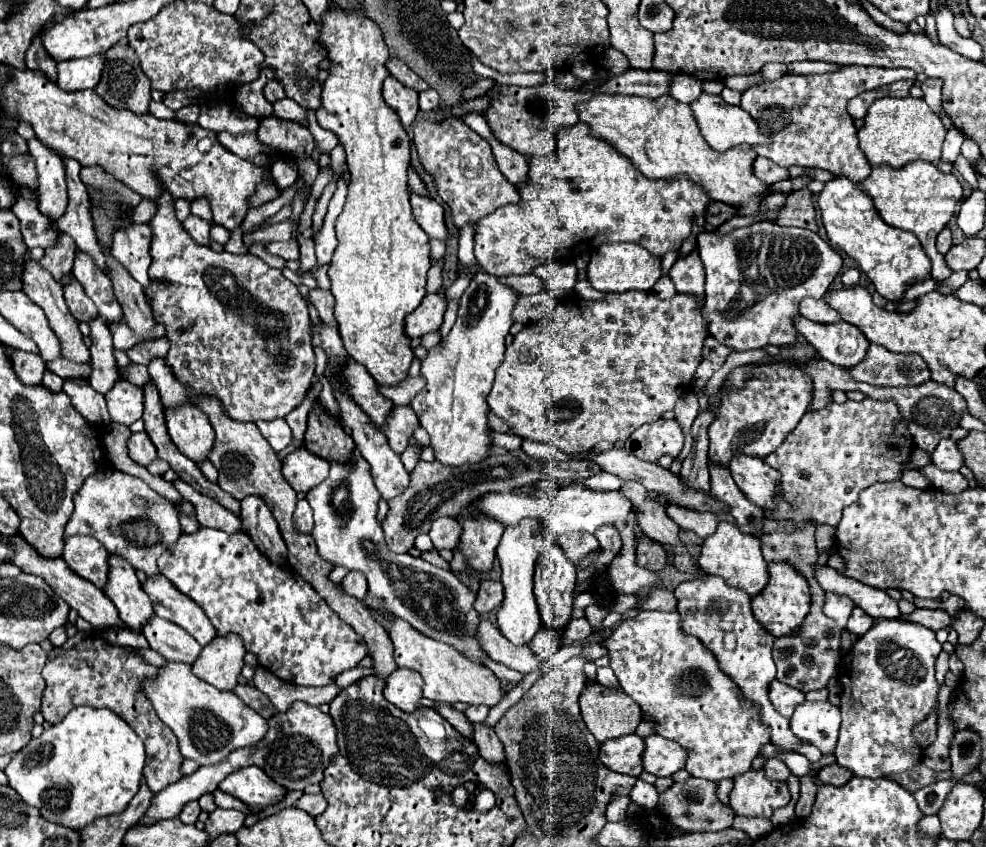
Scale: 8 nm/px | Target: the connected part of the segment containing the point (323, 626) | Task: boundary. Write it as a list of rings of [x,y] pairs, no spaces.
[[[202,528],[194,534],[182,534],[178,542],[158,558],[158,566],[182,594],[200,604],[220,636],[236,632],[244,640],[246,650],[258,654],[260,664],[284,682],[288,680],[298,686],[326,686],[336,674],[354,668],[366,656],[364,640],[338,618],[318,592],[292,570],[286,572],[276,564],[270,564],[244,532],[228,534],[224,530]]]

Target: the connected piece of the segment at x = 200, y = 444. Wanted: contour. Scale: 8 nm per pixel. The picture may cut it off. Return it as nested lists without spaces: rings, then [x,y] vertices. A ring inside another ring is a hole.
[[[180,406],[166,410],[166,426],[176,448],[200,464],[208,460],[210,448],[214,448],[214,430],[208,416],[196,406]]]

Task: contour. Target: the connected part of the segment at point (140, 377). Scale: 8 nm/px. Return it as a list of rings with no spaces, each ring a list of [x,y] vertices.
[[[130,362],[130,366],[126,366],[126,368],[118,368],[118,376],[126,378],[128,382],[132,382],[132,384],[136,384],[140,388],[150,382],[150,374],[148,374],[146,366],[134,364],[134,362]]]

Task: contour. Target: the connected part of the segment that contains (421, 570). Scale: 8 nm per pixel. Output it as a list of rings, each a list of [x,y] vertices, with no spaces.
[[[354,452],[354,464],[332,462],[330,476],[306,496],[314,510],[314,540],[318,554],[332,566],[362,572],[368,580],[368,594],[378,598],[386,610],[410,622],[418,632],[438,642],[450,644],[476,664],[484,664],[486,652],[474,636],[480,614],[474,610],[476,594],[462,584],[450,570],[438,568],[422,556],[396,554],[386,548],[384,532],[376,520],[380,494],[374,486],[370,466]]]

